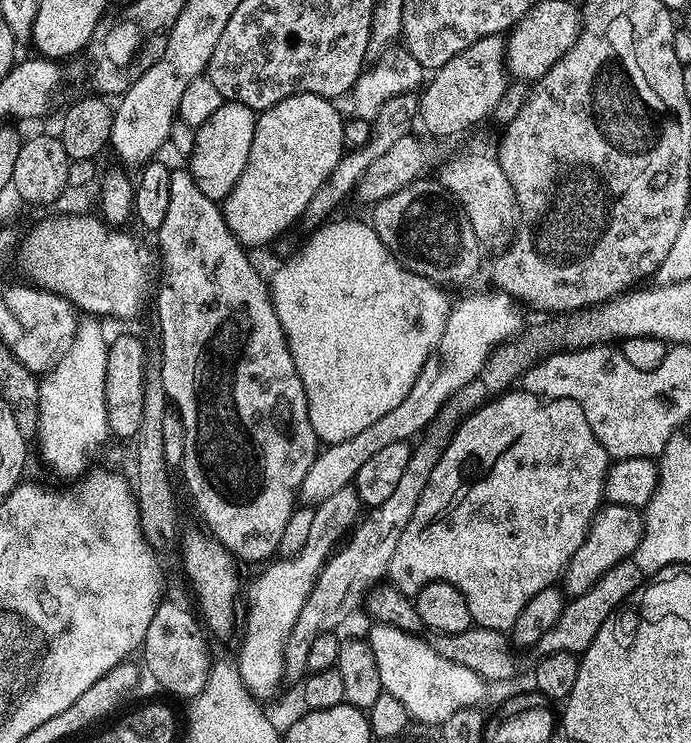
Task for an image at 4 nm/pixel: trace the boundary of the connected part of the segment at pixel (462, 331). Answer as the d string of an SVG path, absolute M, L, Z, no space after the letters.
M491 291L468 296L451 305L444 333L437 342L436 349L430 354L430 358L426 358L410 394L406 394L406 398L402 398L402 402L398 402L398 406L394 406L390 414L382 414L378 422L354 434L354 438L329 444L317 455L298 493L305 505L315 506L326 502L326 498L338 494L338 490L349 487L355 481L358 470L362 470L362 466L366 466L366 462L370 462L370 458L374 458L378 450L383 450L394 442L411 441L419 437L444 405L455 397L452 395L479 377L488 357L521 331L520 316L516 313L517 303L502 291Z

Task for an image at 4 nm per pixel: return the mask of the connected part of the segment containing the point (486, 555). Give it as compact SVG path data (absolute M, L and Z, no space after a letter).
M508 390L489 400L492 401L482 405L477 412L469 411L465 415L442 458L438 458L438 466L434 466L434 474L430 474L430 482L426 482L426 490L422 490L422 498L418 498L418 506L414 506L414 514L406 530L402 530L402 538L398 538L394 558L390 558L387 579L392 587L409 598L415 597L422 586L435 580L450 582L450 586L454 586L462 594L462 598L466 598L466 606L470 606L475 627L507 633L514 622L518 622L522 606L526 606L526 602L530 602L530 598L534 598L538 590L553 587L554 582L561 579L574 550L578 550L578 546L584 541L594 514L602 507L604 479L608 473L610 457L598 438L594 438L594 430L590 430L590 422L586 422L586 414L582 414L582 406L578 406L578 402L545 400L523 390Z

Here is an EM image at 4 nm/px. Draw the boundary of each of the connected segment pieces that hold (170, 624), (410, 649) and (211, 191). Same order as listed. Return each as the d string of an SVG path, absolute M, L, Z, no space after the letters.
M162 602L156 608L142 645L144 664L148 667L149 674L170 695L185 698L197 696L203 690L208 681L208 671L214 665L213 657L208 657L208 644L204 641L205 629L201 621L192 612L191 614L176 604Z
M373 623L371 627L366 639L374 650L384 691L408 708L413 721L424 726L440 726L450 714L458 714L458 710L483 705L486 681L474 670L440 657L427 639L419 640L419 635L403 632L389 624Z
M229 100L218 106L216 113L210 114L210 118L206 118L206 122L195 129L194 146L186 168L192 173L198 190L202 190L206 198L222 202L238 182L250 158L250 142L254 142L256 118L257 113L250 106L242 106L236 100Z

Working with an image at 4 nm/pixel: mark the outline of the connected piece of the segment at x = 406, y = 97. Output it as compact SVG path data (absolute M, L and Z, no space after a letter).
M411 91L402 92L386 101L377 110L374 119L371 121L367 142L359 150L345 151L344 157L338 162L338 166L334 166L330 178L321 188L314 190L314 198L310 198L310 202L306 202L306 210L300 216L298 221L299 227L302 226L308 228L307 230L315 230L325 223L335 213L332 211L347 196L351 197L355 193L357 181L370 168L371 163L375 162L377 158L382 158L382 154L386 154L386 150L390 150L390 146L394 146L394 142L398 142L398 138L407 136L413 131L412 124L414 128L414 121L417 119L417 116L418 100Z

